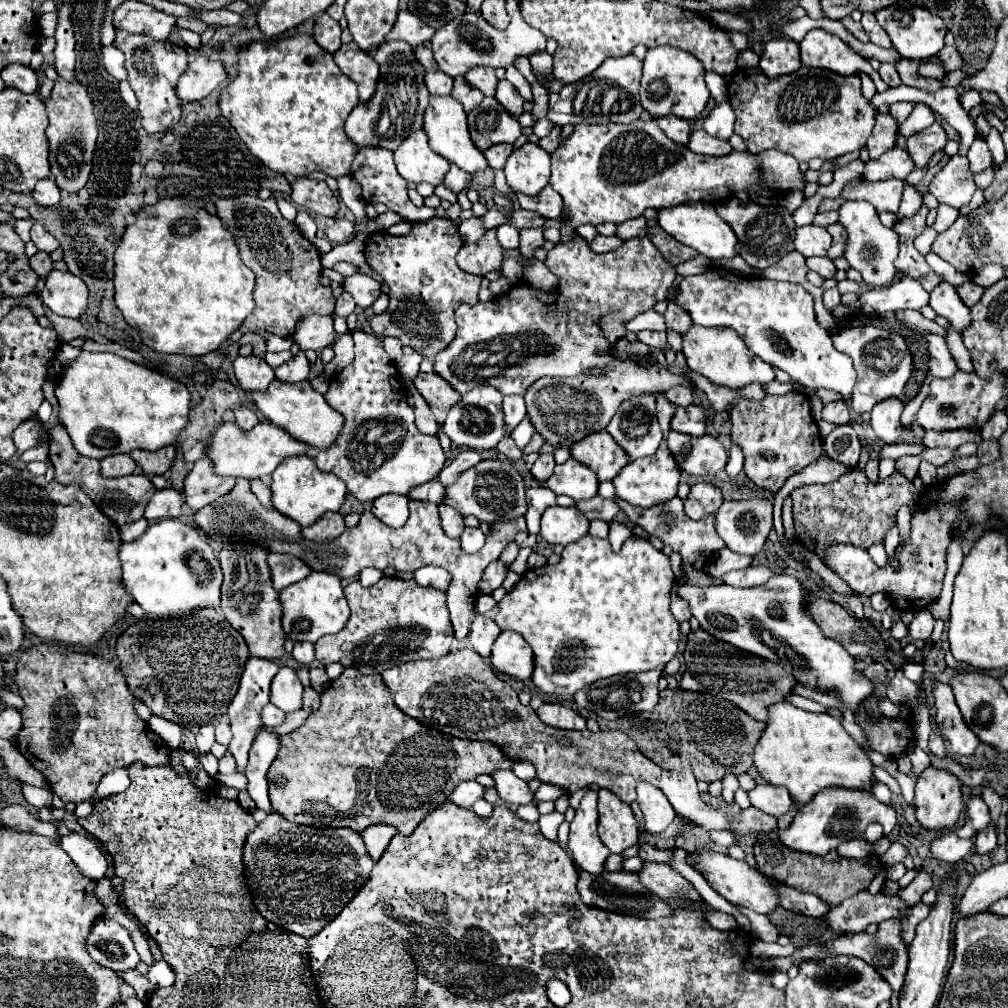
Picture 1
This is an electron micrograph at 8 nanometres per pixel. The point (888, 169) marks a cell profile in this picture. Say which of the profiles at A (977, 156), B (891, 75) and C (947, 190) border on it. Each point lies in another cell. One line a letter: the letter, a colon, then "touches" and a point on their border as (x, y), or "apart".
A: apart
B: apart
C: apart

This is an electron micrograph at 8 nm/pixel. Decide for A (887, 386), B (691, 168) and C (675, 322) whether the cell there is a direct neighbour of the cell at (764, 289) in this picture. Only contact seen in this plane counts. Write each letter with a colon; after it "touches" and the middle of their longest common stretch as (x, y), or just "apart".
A: touches (854, 374)
B: apart
C: touches (683, 307)

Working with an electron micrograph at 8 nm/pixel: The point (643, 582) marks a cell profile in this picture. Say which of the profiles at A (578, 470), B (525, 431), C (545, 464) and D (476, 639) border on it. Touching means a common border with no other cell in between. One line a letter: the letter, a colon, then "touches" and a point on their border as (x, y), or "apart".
A: apart
B: apart
C: apart
D: touches (497, 625)

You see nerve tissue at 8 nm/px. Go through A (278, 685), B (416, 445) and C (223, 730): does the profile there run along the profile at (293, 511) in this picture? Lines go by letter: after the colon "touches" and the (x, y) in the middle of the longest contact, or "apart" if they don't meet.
A: apart
B: touches (331, 473)
C: apart

